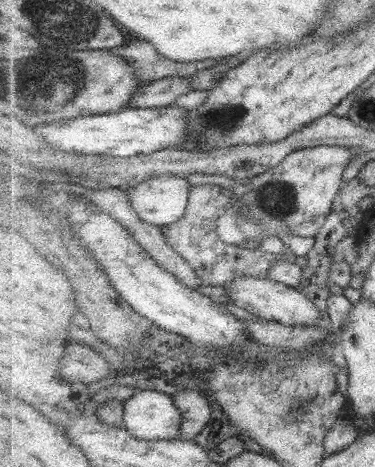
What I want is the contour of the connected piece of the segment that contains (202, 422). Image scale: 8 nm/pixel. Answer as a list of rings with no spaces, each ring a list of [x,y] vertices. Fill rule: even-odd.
[[[195,389],[171,393],[174,404],[181,411],[184,419],[179,439],[191,440],[209,425],[211,415],[214,415],[211,398],[207,399],[207,396]]]

